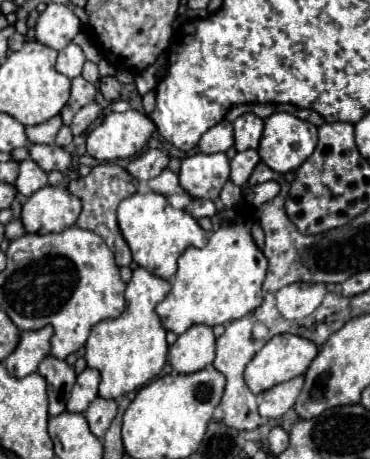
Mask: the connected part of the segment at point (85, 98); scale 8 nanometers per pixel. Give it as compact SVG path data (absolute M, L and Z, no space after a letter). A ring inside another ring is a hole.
M82 76L74 78L74 80L72 80L72 90L70 90L70 100L66 102L66 106L64 106L62 112L60 112L64 124L68 126L68 124L72 122L72 118L74 118L74 114L76 114L80 108L84 108L86 104L94 102L94 96L96 96L96 86L94 86L94 84L86 82Z

